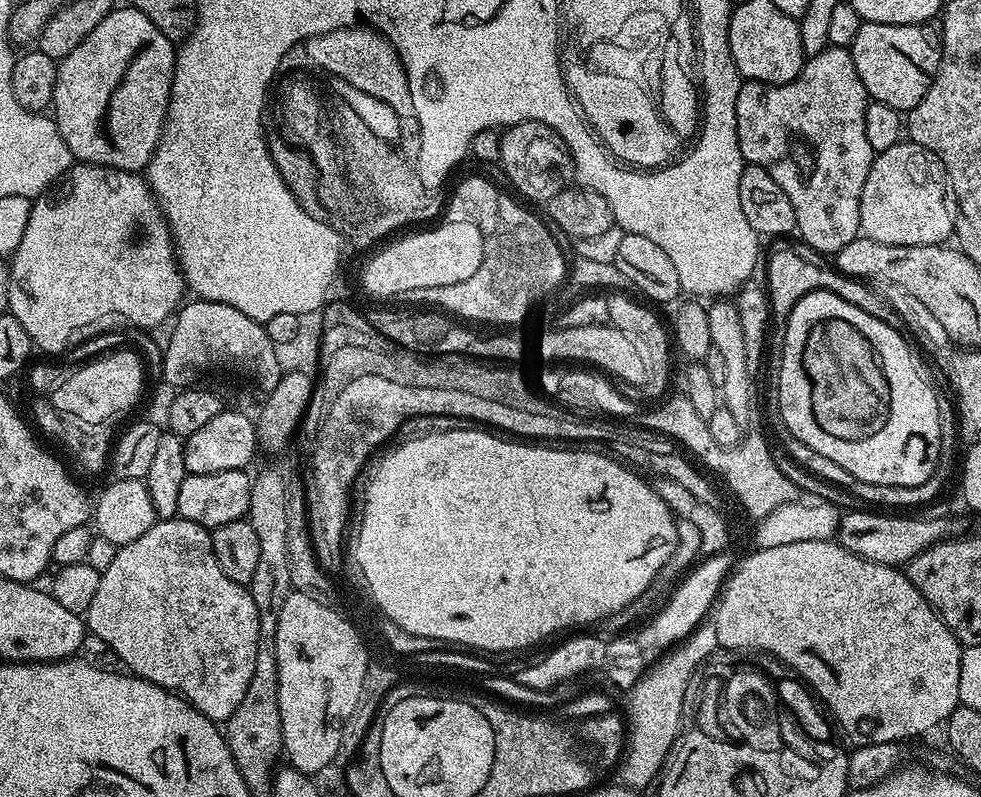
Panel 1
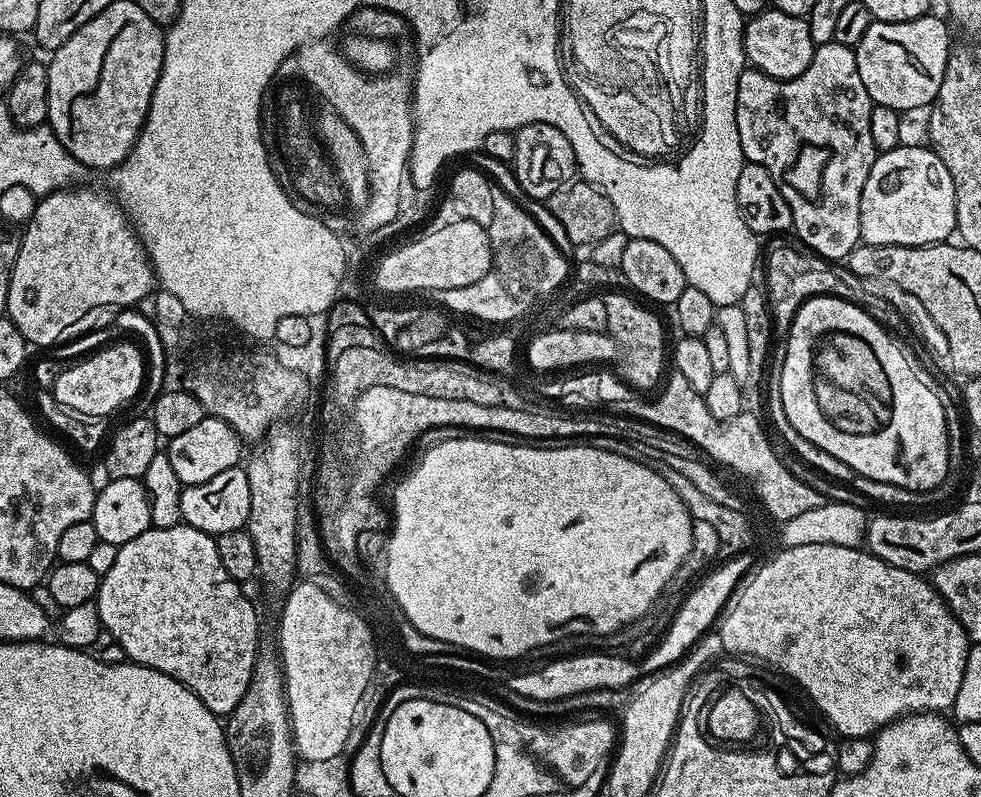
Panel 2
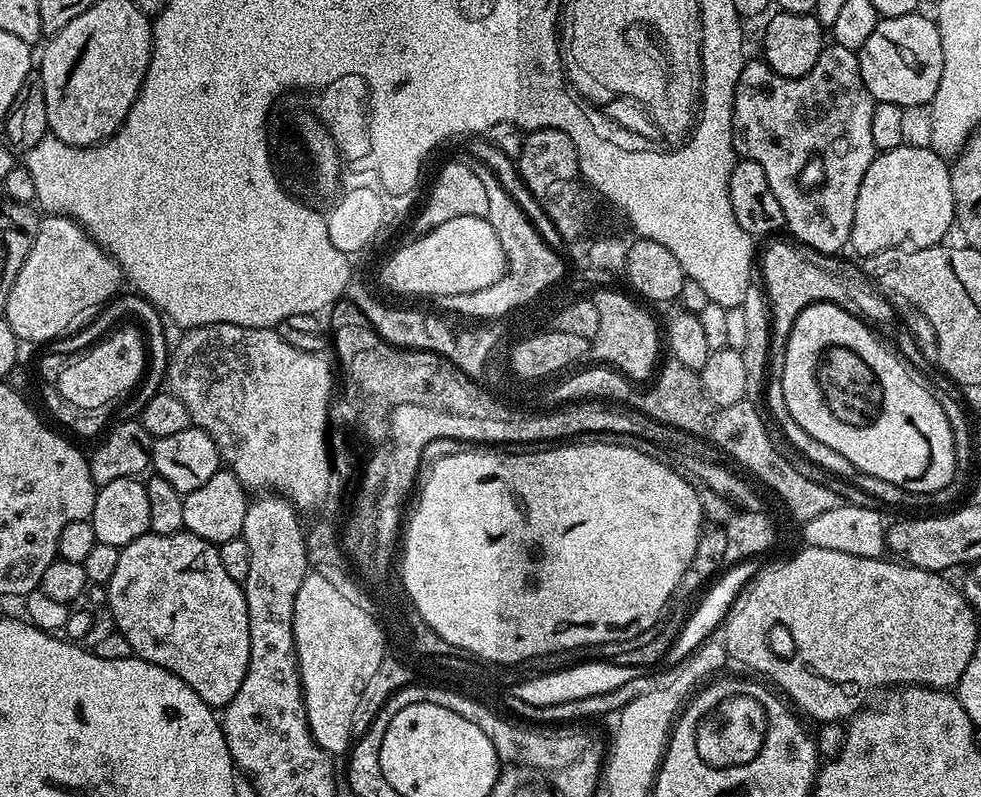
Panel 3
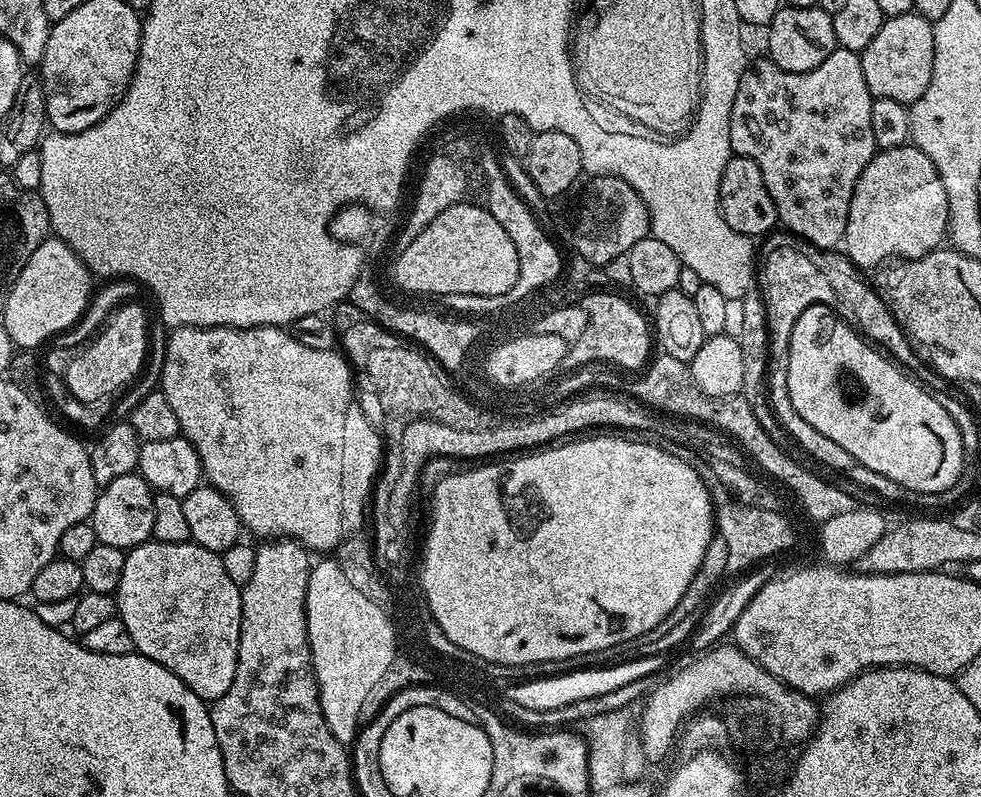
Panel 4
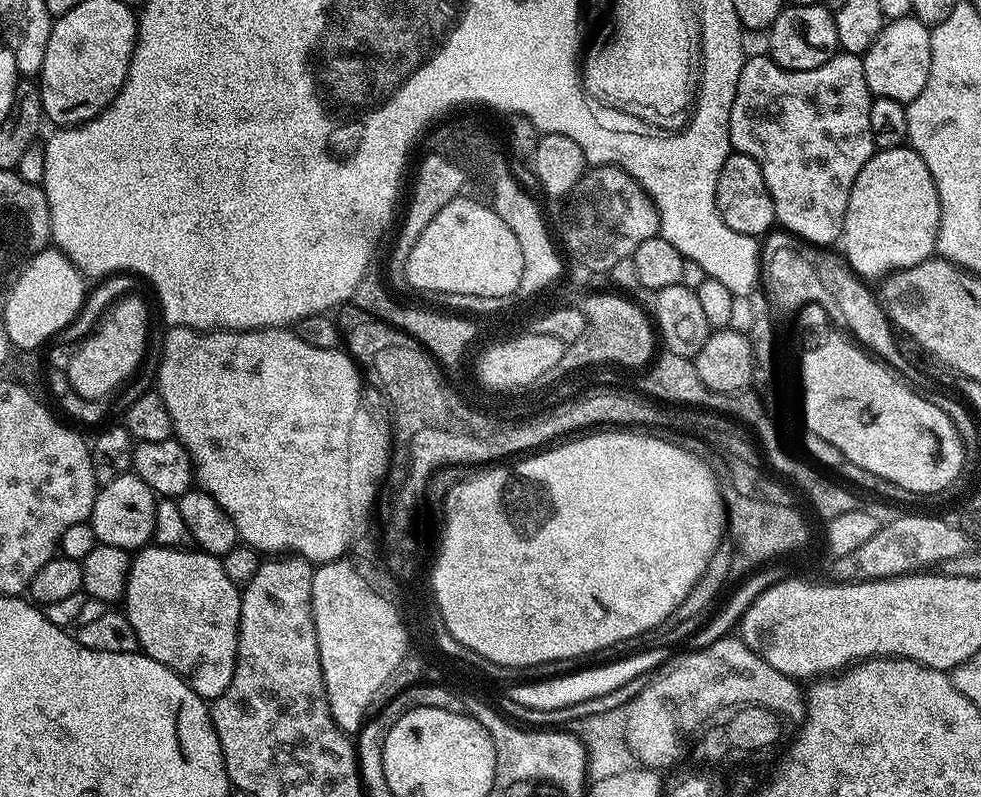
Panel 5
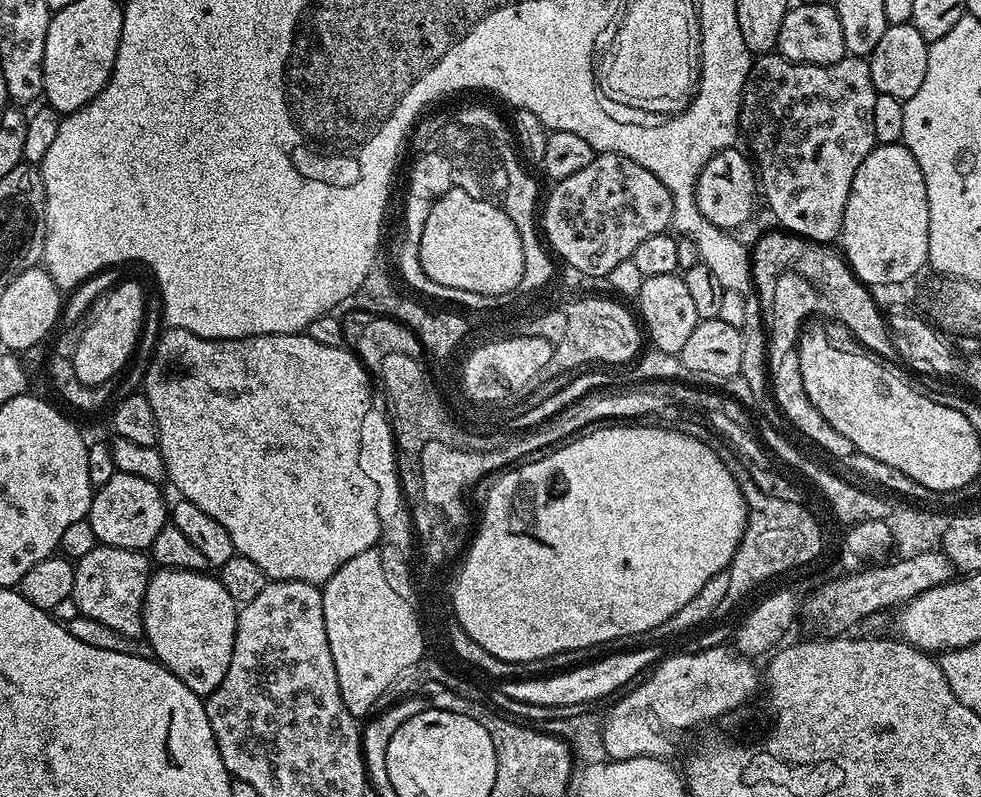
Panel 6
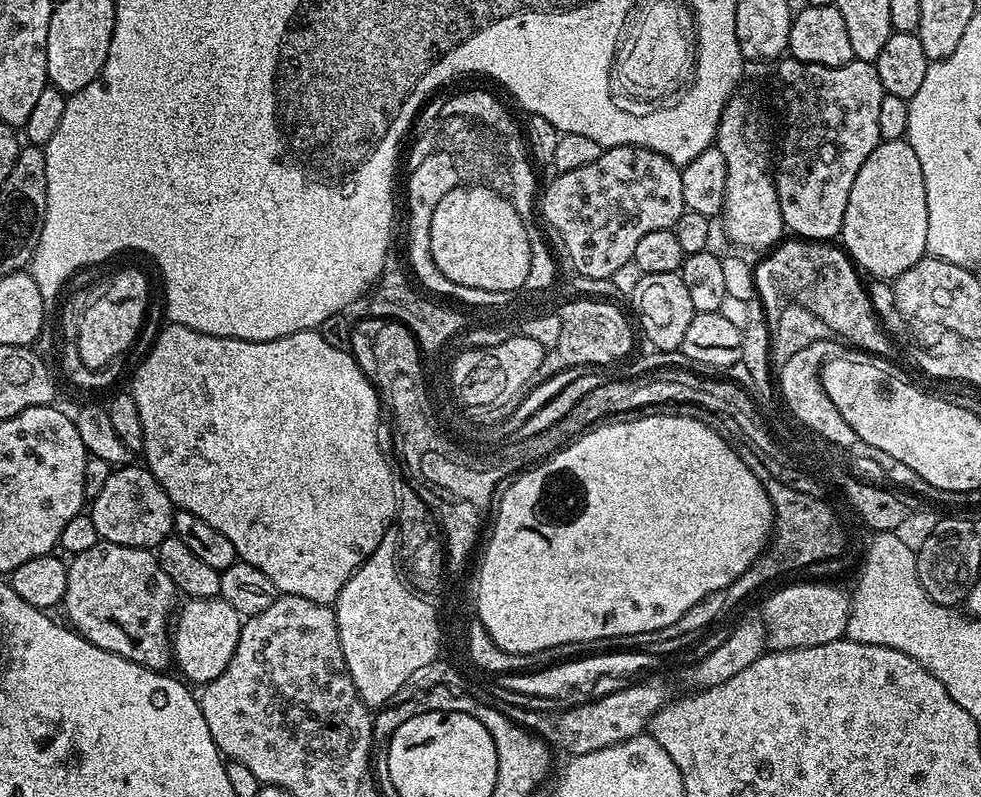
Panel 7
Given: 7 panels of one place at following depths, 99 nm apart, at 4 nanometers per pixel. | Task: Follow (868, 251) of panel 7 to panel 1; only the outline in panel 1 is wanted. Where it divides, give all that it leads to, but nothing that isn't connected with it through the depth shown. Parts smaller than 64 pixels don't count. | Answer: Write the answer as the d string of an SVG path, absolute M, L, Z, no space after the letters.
M911 142L895 144L890 146L890 150L879 153L873 159L870 174L866 174L866 182L862 186L860 230L874 242L886 242L890 246L944 244L947 236L951 237L954 232L954 212L946 199L946 177L942 161L921 144Z

